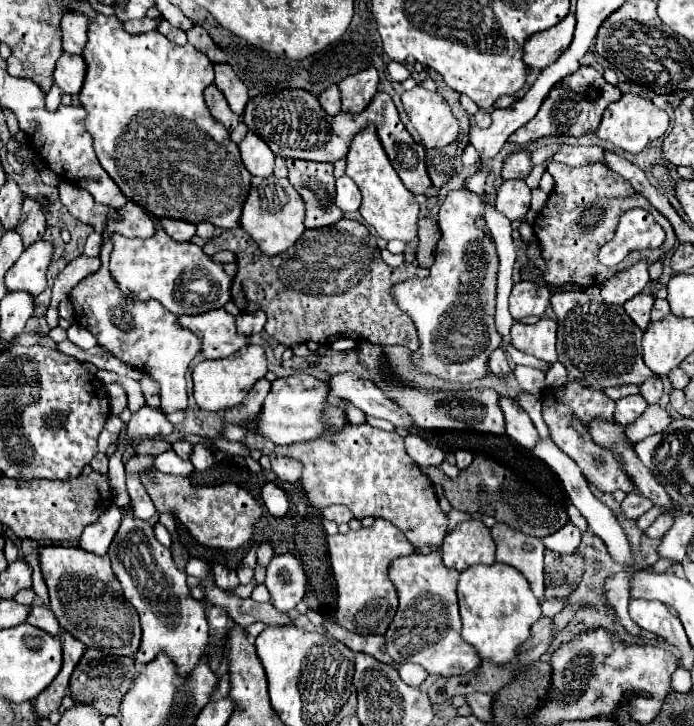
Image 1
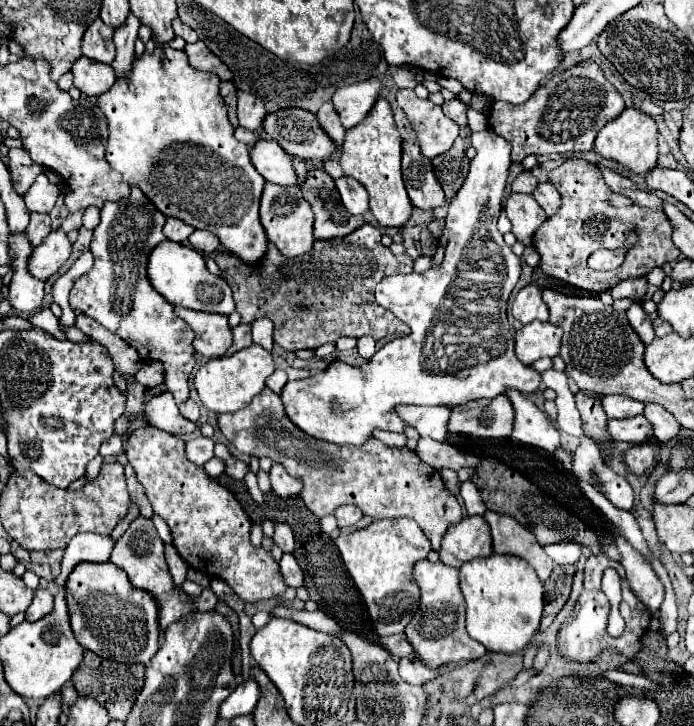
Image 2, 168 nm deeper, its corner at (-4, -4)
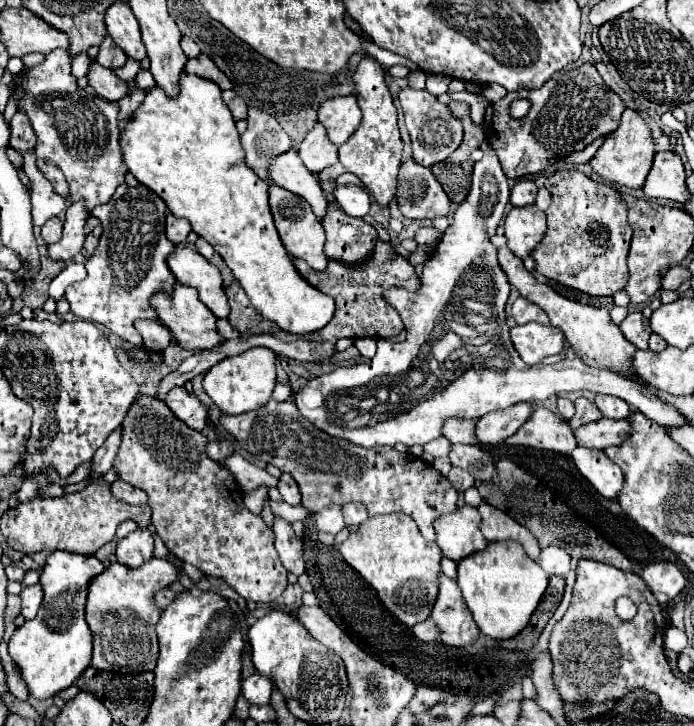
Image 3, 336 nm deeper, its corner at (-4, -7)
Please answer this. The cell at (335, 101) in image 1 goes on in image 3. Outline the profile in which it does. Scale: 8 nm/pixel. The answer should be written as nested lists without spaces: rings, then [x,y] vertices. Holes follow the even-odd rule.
[[[316,124],[300,144],[300,158],[312,172],[320,172],[338,162],[338,148],[328,142],[324,126]]]

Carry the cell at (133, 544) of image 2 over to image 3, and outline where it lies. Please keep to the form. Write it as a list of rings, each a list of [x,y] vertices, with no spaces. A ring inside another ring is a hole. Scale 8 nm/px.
[[[134,530],[118,540],[116,556],[124,566],[142,566],[152,558],[154,536],[150,530]]]

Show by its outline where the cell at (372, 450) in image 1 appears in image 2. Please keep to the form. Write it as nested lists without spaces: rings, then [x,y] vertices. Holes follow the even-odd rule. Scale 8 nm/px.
[[[268,387],[248,407],[220,415],[218,427],[238,451],[270,457],[282,463],[288,473],[300,477],[304,481],[300,497],[316,517],[332,515],[340,505],[356,505],[374,521],[410,517],[430,539],[434,551],[440,551],[446,529],[462,519],[462,509],[444,487],[440,473],[420,463],[414,451],[408,447],[388,447],[378,439],[368,439],[364,445],[332,445],[308,439],[308,435],[288,423],[280,397]]]

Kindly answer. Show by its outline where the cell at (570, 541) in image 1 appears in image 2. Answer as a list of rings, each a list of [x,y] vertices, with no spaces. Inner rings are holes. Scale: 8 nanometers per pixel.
[[[552,543],[552,545],[546,545],[544,551],[558,565],[572,565],[572,563],[576,563],[580,559],[582,545],[580,543]]]

